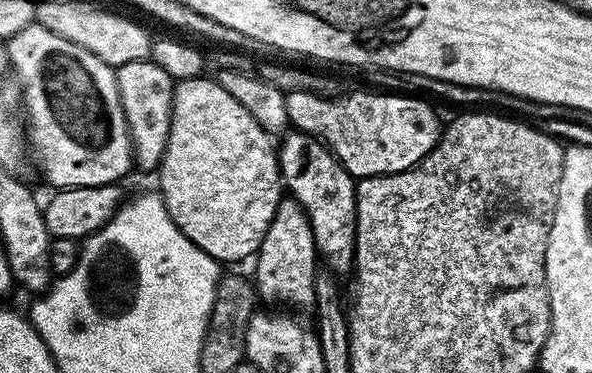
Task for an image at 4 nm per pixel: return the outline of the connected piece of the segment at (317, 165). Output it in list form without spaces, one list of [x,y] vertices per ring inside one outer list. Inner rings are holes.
[[[290,131],[281,138],[281,141],[276,152],[285,192],[295,197],[300,207],[304,207],[308,223],[312,225],[312,235],[319,258],[324,262],[325,268],[335,275],[349,274],[354,268],[355,178],[350,176],[349,171],[317,137]]]

